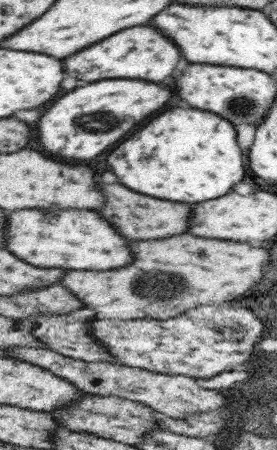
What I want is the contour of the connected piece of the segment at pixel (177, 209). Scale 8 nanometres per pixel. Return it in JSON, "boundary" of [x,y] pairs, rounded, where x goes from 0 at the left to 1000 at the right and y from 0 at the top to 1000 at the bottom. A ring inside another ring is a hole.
{"boundary":[[[357,411],[365,429],[379,433],[386,451],[357,469],[415,509],[458,531],[596,531],[617,522],[653,522],[675,518],[675,487],[690,478],[690,456],[661,451],[603,451],[588,442],[545,442],[531,433],[480,429],[451,420],[444,411]]]}

